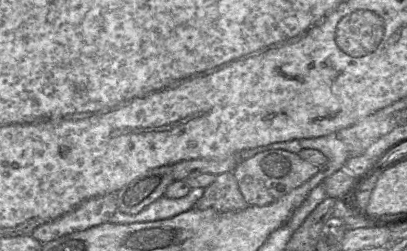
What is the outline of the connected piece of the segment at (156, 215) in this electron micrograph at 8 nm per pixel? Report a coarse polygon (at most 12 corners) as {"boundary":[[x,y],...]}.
{"boundary":[[201,187],[178,199],[162,196],[137,214],[117,210],[109,222],[138,223],[192,209]]}

